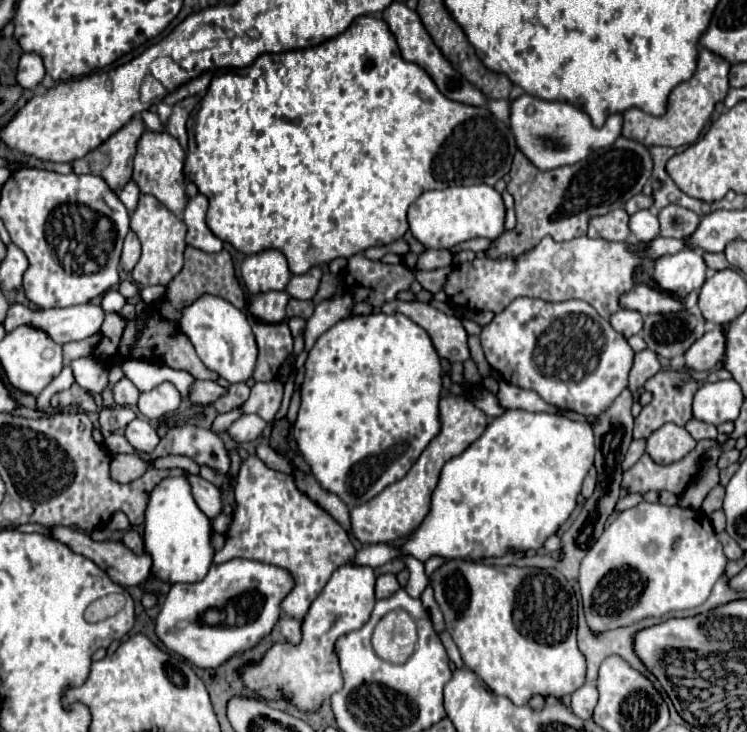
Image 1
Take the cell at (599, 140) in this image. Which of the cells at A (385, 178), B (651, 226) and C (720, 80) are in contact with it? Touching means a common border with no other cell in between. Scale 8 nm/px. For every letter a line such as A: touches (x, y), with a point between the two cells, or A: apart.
A: touches (513, 136)
B: apart
C: touches (622, 123)

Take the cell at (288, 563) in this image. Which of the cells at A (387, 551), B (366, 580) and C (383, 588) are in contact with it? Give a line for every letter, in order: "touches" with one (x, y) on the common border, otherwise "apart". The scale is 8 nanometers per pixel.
A: touches (354, 554)
B: touches (322, 588)
C: apart

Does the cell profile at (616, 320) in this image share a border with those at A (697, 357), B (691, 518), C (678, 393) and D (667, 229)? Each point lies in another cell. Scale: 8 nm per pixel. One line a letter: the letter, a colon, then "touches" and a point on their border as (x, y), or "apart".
A: apart
B: apart
C: apart
D: apart

